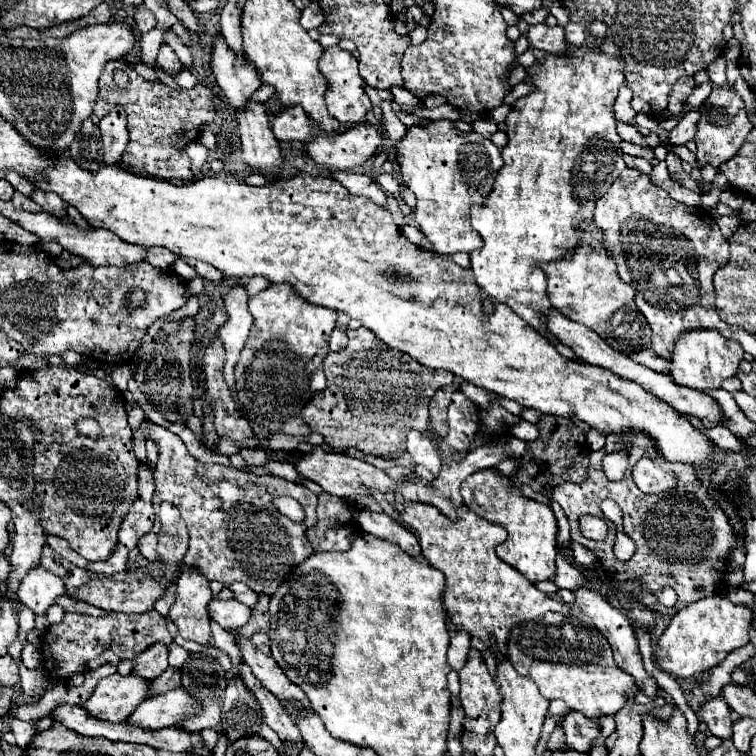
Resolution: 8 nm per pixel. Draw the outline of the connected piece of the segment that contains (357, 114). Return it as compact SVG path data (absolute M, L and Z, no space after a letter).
M330 46L330 48L324 48L324 54L322 54L320 62L318 62L318 68L328 80L328 92L326 92L328 112L340 124L344 124L346 128L364 122L366 112L372 108L372 102L370 102L370 98L364 92L364 80L358 74L358 60L350 52L342 50L340 46Z

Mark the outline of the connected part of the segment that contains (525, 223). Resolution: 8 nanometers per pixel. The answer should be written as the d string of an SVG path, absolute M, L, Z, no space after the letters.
M594 18L588 30L598 40L596 46L572 46L566 42L568 54L548 54L542 62L536 60L530 68L524 68L528 74L524 82L532 82L534 92L512 104L512 112L506 116L508 144L502 148L504 166L498 170L486 202L482 206L474 204L470 210L472 228L484 240L484 246L470 254L470 262L476 284L482 290L486 312L492 312L494 302L504 302L534 330L544 330L546 312L552 308L546 296L546 276L540 266L574 254L580 234L578 224L584 218L592 218L600 194L604 194L614 182L614 176L626 168L620 150L622 138L616 132L612 114L612 102L624 84L624 62L602 20Z

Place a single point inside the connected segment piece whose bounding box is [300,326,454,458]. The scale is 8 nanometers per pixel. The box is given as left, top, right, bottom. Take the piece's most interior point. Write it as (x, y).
(372, 389)

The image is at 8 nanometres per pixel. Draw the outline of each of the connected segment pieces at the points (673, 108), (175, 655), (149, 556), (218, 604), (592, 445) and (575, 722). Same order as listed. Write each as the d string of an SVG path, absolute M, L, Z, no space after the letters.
M684 76L684 78L678 78L678 82L674 84L672 94L670 94L670 104L668 104L670 116L674 116L674 118L684 116L684 104L686 104L688 96L692 94L694 86L696 86L696 84L694 84L694 76Z
M172 642L172 644L168 646L168 654L170 654L170 664L180 668L180 666L184 664L184 660L188 658L188 654L190 654L190 652L188 652L188 650L184 650L182 646L178 646L178 644L174 644L174 642Z
M156 528L150 532L150 534L146 534L146 536L142 536L140 538L140 542L138 542L138 550L140 550L140 554L146 558L146 560L150 560L150 562L156 562Z
M212 600L208 604L208 616L230 632L242 628L248 622L250 614L252 610L236 600Z
M591 428L586 433L586 443L592 451L600 450L604 447L606 436Z
M568 712L564 718L560 718L560 726L566 732L568 748L578 752L588 752L592 740L600 734L598 724L580 712Z

